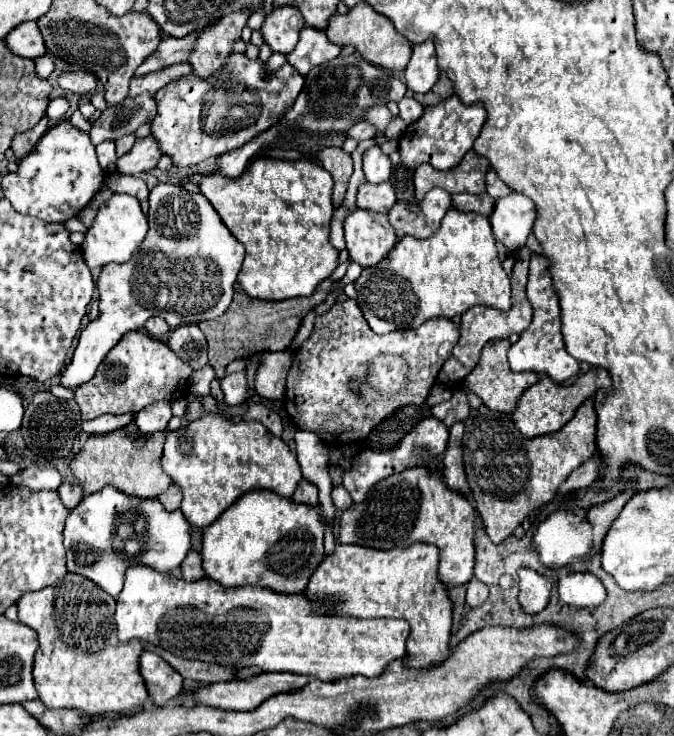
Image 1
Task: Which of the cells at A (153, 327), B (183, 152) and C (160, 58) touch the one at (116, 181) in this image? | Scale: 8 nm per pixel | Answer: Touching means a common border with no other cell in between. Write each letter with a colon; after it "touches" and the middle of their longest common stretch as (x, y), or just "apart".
A: apart
B: apart
C: apart

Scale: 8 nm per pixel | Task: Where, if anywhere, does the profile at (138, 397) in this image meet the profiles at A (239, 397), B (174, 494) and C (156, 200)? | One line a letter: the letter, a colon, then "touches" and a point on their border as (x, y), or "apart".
A: apart
B: apart
C: touches (106, 355)

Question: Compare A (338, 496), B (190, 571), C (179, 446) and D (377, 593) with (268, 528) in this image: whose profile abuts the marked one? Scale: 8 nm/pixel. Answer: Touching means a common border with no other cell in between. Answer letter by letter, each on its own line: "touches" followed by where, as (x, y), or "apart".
A: apart
B: touches (202, 563)
C: touches (246, 493)
D: touches (312, 573)

